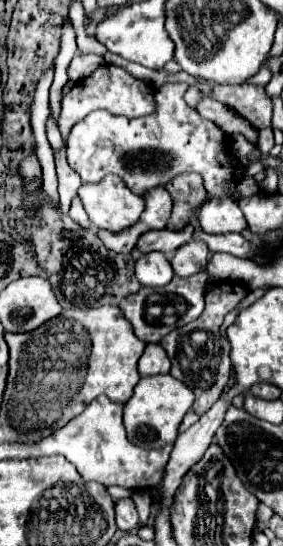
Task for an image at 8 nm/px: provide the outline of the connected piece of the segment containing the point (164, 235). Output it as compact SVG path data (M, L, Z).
M185 226L181 232L151 230L151 232L145 232L143 236L139 236L139 240L135 244L135 250L143 252L143 254L149 254L149 252L157 250L157 252L163 252L167 258L171 258L173 252L181 244L191 240L191 234L193 234L193 226Z

